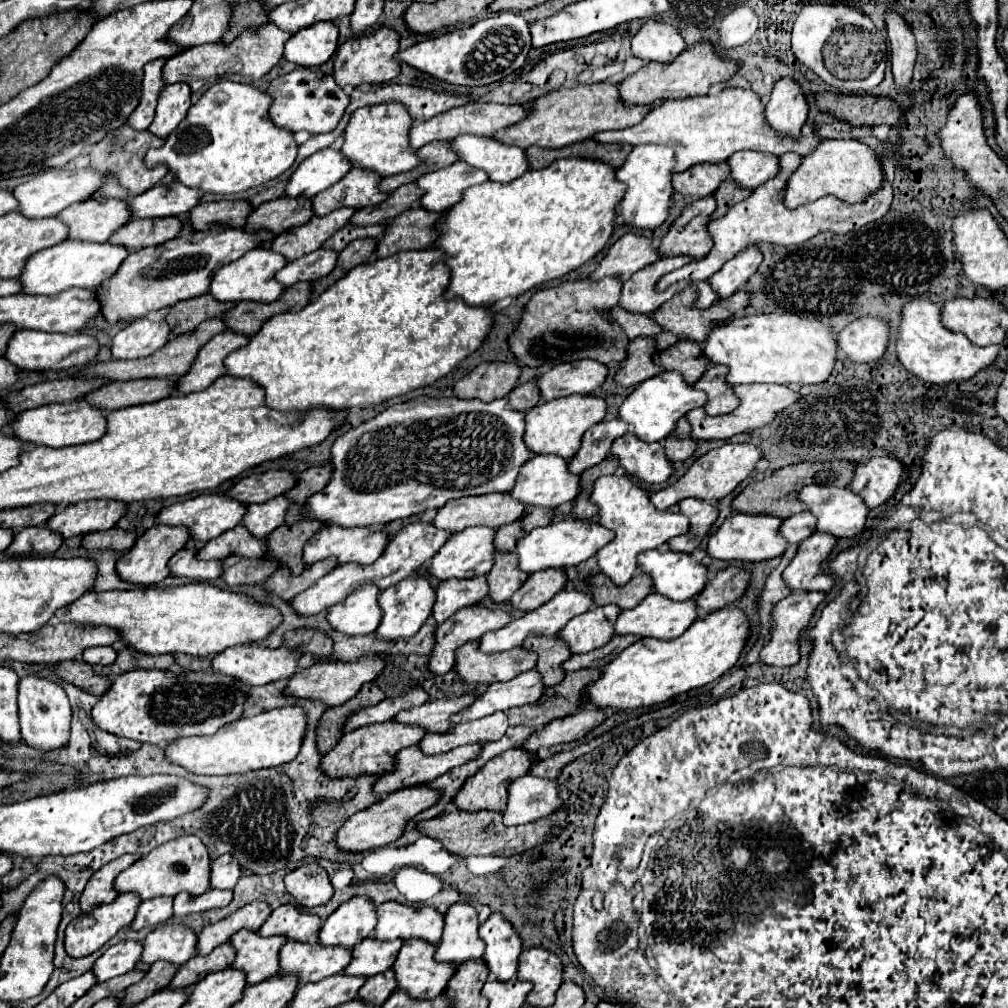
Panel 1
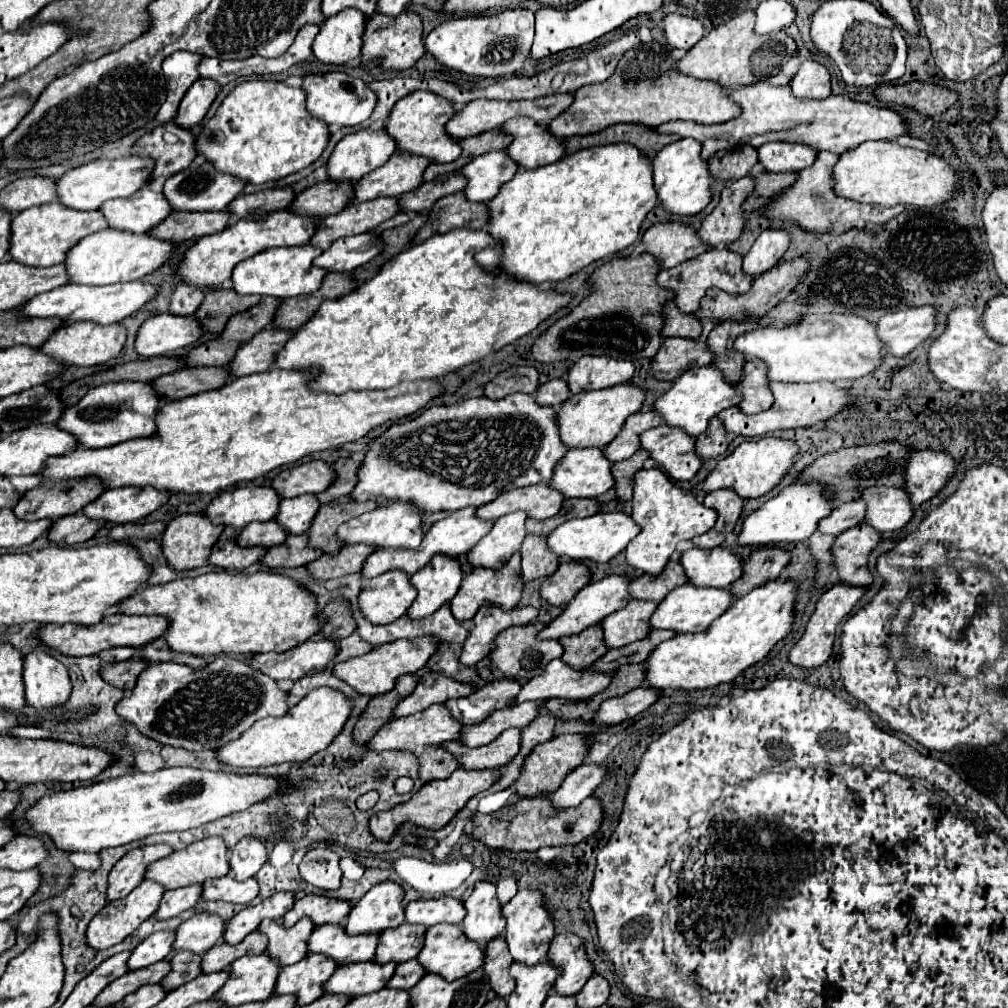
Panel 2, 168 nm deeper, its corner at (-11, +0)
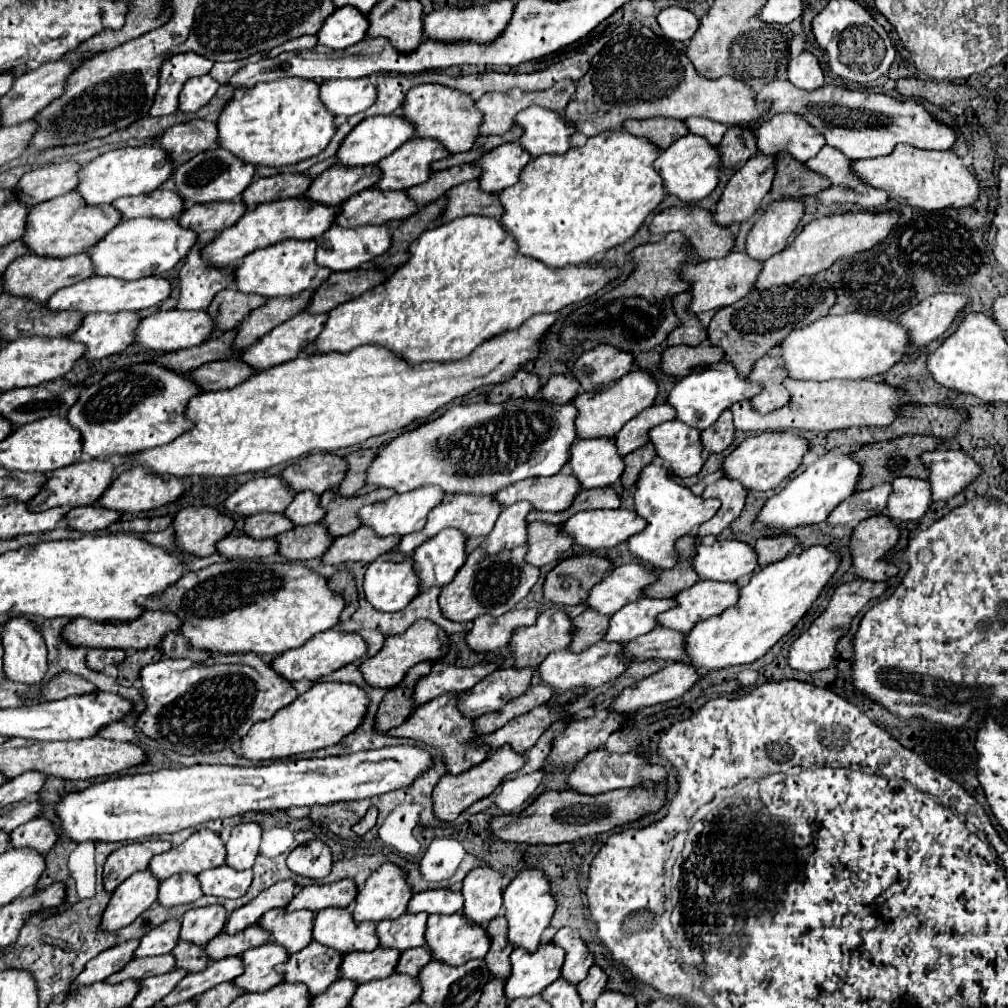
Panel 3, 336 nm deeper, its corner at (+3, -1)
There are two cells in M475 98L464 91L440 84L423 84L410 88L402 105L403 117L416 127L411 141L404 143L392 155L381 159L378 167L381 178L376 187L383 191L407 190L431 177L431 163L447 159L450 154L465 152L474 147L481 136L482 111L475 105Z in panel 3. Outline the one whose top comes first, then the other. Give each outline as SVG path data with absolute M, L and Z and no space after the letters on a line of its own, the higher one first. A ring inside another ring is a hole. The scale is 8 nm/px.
M423 84L410 88L402 105L403 117L416 127L415 137L436 139L450 154L465 152L474 147L481 136L482 111L475 105L475 98L464 91L440 84Z
M415 137L381 159L381 178L376 187L383 191L407 190L431 177L431 163L447 159L450 153L436 139Z

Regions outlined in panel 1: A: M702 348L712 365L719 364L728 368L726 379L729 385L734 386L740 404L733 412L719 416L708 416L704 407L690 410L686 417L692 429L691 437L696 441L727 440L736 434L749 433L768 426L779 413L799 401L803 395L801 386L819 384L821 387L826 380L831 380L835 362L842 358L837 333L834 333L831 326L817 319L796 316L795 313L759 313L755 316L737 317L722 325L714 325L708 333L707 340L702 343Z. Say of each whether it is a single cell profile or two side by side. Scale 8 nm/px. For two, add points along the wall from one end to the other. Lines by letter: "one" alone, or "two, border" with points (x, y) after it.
A: two, border (734, 387), (738, 384), (765, 382), (783, 384), (800, 390)

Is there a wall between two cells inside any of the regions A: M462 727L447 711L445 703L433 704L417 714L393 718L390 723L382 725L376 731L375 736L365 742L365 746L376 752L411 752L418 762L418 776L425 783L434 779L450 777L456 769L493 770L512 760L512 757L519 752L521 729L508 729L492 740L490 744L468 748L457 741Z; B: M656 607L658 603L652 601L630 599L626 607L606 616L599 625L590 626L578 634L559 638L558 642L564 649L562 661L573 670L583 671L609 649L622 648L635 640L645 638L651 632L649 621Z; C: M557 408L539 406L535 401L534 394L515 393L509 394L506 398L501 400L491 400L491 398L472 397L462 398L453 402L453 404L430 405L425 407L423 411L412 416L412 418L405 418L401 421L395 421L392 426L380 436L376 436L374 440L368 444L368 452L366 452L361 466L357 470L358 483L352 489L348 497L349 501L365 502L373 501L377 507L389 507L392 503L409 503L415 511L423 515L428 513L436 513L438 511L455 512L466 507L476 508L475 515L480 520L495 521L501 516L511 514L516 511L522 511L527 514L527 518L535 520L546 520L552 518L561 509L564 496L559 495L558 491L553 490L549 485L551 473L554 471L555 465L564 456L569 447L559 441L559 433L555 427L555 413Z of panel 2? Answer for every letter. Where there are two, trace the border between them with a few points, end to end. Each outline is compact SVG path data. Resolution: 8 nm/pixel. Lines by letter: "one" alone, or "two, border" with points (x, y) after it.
A: two, border (456, 741), (448, 740), (441, 746), (457, 762), (458, 768)
B: two, border (598, 626), (602, 631), (602, 642), (609, 648)
C: two, border (548, 483), (536, 483), (502, 491), (476, 509)

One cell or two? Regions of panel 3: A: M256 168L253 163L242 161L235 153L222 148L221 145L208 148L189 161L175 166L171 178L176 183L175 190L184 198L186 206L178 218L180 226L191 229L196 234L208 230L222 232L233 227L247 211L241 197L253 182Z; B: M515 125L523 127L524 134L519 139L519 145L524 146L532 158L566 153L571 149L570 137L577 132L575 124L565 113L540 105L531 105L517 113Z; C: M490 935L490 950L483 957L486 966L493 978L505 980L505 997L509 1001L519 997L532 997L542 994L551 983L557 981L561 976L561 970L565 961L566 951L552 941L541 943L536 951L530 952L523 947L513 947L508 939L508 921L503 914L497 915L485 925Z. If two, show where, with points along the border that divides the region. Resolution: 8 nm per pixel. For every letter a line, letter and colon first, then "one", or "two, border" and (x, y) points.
A: two, border (240, 200), (216, 200), (194, 203), (186, 207)
B: one
C: two, border (514, 948), (509, 957), (510, 974), (505, 980)

